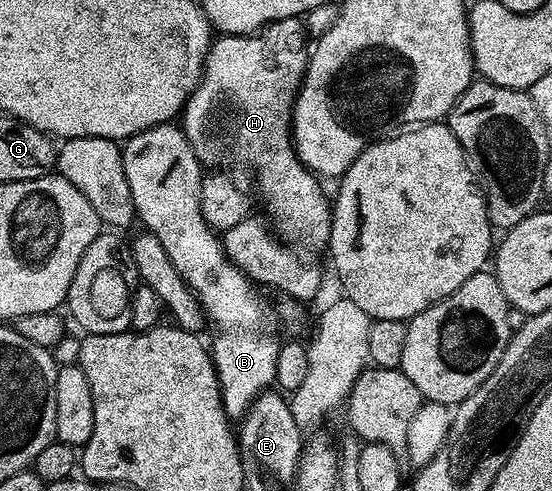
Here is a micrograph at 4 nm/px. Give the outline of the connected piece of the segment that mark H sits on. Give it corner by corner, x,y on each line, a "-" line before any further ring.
299,17
278,19
258,32
242,37
217,36
209,44
208,54
202,62
200,81
192,86
192,94
184,102
182,128
201,166
220,167
223,161
233,157
236,161
245,161
256,168
256,189
268,212
267,220
285,242
301,241
312,249
323,250
327,246
332,226
330,197
324,194
320,186
323,185
321,178
298,160
292,144
292,107
310,56
310,41
307,39
305,22

